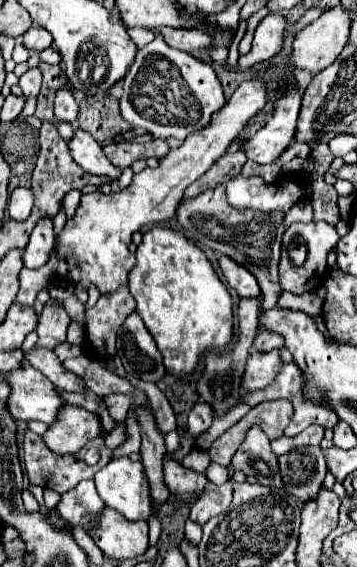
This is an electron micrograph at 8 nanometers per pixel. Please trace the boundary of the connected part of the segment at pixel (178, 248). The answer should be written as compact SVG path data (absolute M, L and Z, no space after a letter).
M153 227L143 235L141 245L137 247L137 263L133 271L129 273L131 283L131 295L137 301L137 313L141 315L145 327L153 335L157 349L163 355L163 363L169 375L177 377L179 381L185 381L199 365L199 357L211 349L225 349L233 339L233 301L227 291L227 287L217 277L211 261L205 257L205 253L183 233L177 233L173 229L161 229Z

